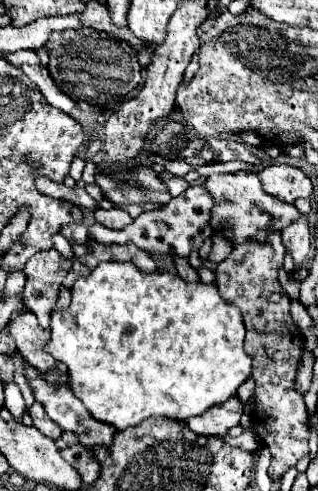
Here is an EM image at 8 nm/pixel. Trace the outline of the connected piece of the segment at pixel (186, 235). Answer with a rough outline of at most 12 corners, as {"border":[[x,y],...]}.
{"border":[[189,186],[123,230],[101,224],[103,244],[189,256],[209,236],[213,200]]}

